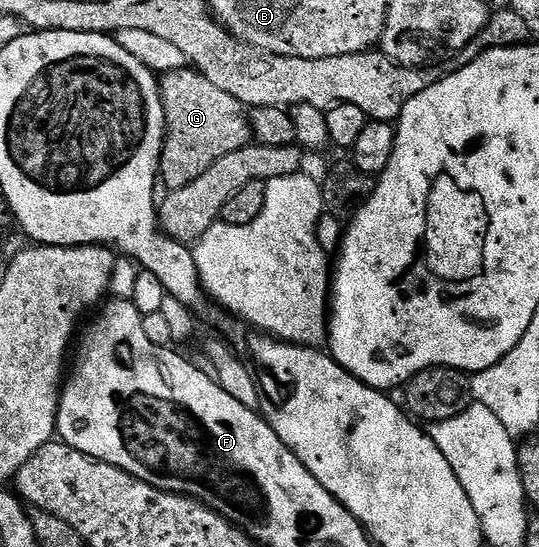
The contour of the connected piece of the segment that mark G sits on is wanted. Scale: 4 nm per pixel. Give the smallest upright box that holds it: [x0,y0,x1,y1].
[158,66,252,189]

